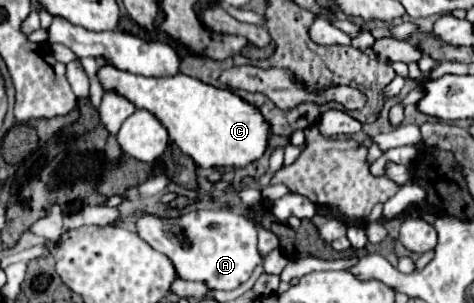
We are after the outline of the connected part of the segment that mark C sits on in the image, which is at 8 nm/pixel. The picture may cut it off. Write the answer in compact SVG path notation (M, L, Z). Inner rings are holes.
M112 65L98 69L98 79L104 89L118 91L138 109L150 111L168 131L170 139L190 153L194 163L206 167L244 167L256 161L266 151L270 127L256 107L242 101L228 89L216 89L188 75L176 77L144 77L120 71Z

